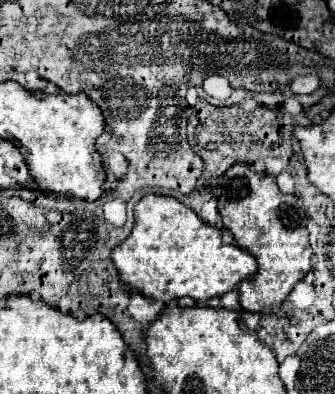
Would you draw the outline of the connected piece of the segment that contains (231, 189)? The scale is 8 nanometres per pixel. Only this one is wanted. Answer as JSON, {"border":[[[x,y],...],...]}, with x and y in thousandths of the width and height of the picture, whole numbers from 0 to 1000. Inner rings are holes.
{"border":[[[704,414],[657,449],[651,541],[675,581],[693,586],[704,622],[770,662],[770,688],[710,723],[728,789],[776,794],[788,779],[836,774],[872,728],[925,688],[931,627],[919,617],[913,551],[896,541],[878,495],[842,495],[824,454],[800,439],[758,439]]]}

